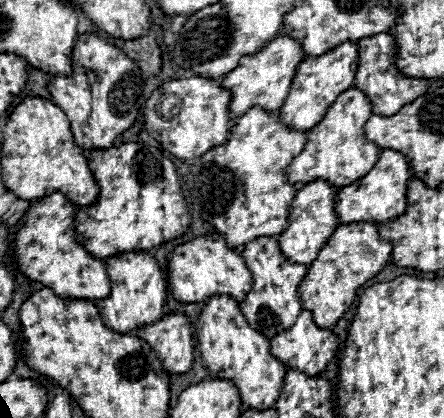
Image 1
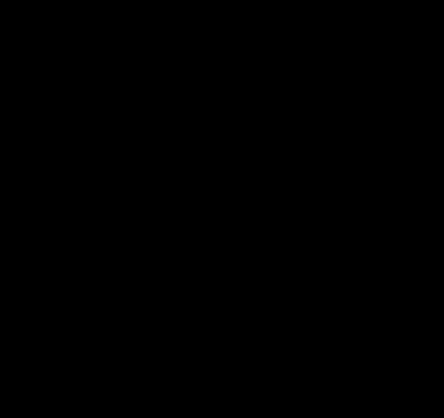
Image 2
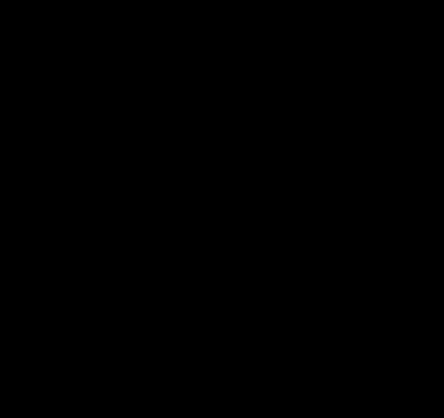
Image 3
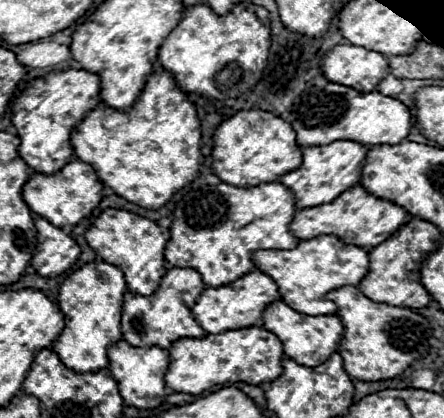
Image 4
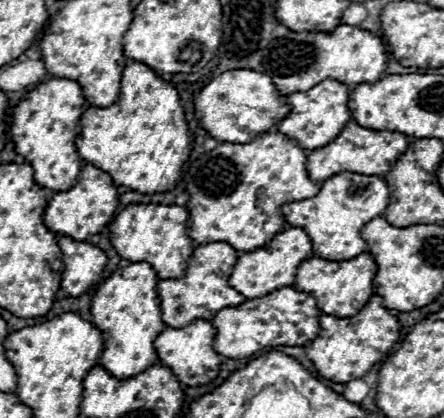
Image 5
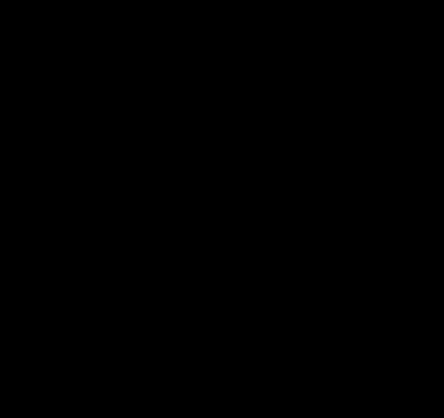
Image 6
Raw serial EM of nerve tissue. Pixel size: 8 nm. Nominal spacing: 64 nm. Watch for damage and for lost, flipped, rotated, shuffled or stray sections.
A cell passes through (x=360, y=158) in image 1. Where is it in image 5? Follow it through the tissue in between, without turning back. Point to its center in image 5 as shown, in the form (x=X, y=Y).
(x=334, y=218)

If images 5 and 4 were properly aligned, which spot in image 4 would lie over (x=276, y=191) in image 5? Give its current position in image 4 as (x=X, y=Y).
(x=250, y=234)

